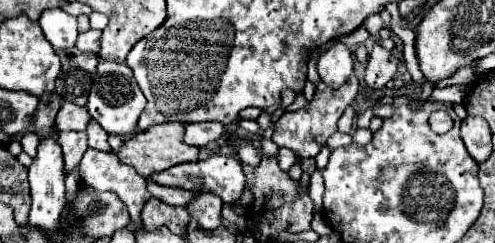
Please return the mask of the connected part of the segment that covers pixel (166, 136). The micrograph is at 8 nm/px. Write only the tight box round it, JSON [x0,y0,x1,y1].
[118,123,200,177]

